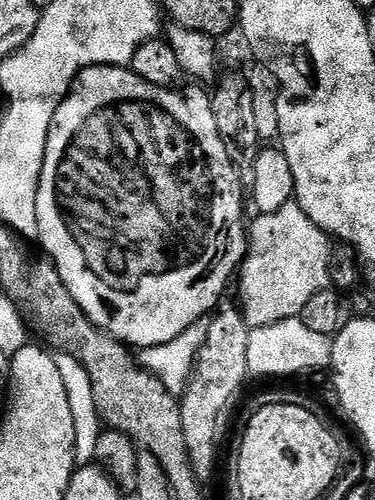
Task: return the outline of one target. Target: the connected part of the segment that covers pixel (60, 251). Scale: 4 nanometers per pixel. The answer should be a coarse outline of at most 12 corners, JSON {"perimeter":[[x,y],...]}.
{"perimeter":[[75,77],[36,237],[139,350],[248,248],[211,94]]}

